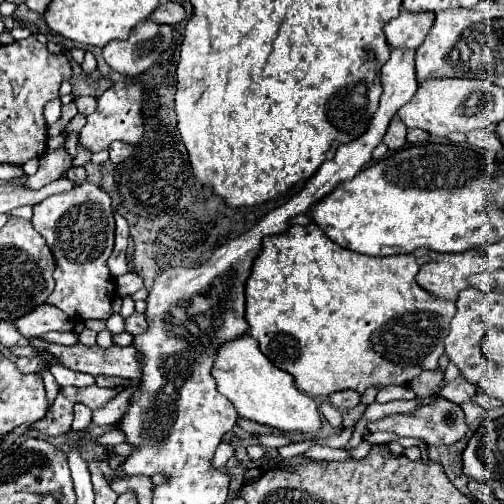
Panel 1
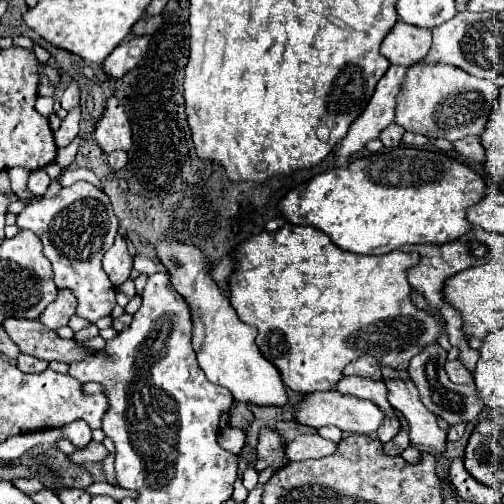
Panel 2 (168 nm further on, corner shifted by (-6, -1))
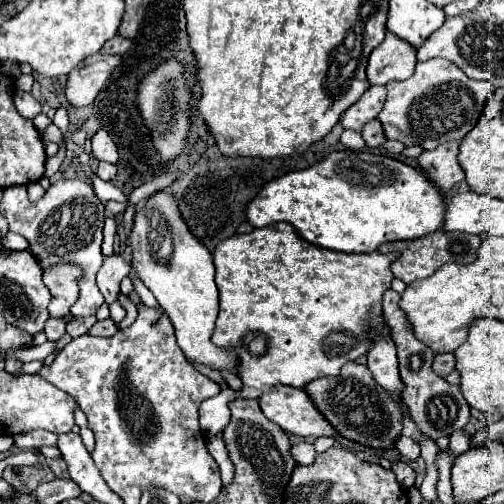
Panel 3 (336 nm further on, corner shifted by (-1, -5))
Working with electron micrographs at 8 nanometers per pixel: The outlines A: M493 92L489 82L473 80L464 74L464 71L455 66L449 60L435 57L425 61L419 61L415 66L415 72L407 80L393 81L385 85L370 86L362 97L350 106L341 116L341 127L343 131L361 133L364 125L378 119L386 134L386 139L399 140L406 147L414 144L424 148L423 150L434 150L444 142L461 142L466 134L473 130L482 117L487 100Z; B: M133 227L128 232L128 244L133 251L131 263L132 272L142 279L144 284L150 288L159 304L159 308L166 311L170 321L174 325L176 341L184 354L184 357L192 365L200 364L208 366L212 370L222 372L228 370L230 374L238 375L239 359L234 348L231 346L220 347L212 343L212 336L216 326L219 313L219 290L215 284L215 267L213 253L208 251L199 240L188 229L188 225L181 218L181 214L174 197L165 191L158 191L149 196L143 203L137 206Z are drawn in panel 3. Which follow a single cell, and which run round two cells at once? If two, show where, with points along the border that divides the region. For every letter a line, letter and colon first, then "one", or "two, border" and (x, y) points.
A: two, border (385, 85), (386, 96), (377, 114), (377, 118)
B: one

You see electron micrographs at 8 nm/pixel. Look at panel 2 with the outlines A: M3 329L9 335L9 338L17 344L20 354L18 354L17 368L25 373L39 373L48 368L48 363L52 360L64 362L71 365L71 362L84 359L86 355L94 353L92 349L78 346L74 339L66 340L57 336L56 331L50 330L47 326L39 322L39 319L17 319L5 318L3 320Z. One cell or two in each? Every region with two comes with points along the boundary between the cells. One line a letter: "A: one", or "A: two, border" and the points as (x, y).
A: two, border (20, 353), (34, 355), (47, 363)

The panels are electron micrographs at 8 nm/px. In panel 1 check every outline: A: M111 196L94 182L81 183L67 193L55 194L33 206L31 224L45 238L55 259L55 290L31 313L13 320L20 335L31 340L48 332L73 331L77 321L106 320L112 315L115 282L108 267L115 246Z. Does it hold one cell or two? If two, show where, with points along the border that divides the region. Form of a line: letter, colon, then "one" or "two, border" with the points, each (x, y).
A: two, border (46, 303), (60, 308), (75, 322)

